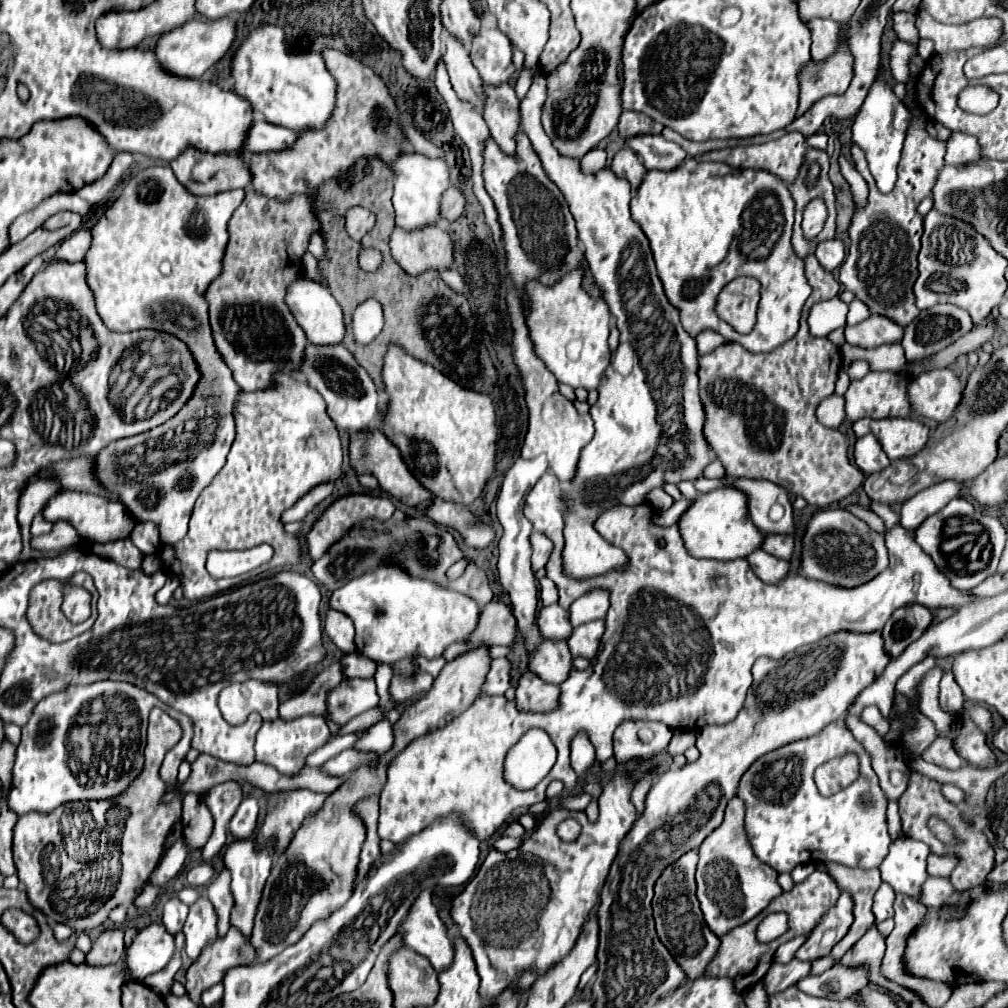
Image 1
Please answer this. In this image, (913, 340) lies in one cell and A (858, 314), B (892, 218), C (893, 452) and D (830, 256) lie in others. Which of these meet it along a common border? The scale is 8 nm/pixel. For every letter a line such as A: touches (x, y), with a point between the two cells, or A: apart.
A: apart
B: touches (913, 319)
C: apart
D: apart

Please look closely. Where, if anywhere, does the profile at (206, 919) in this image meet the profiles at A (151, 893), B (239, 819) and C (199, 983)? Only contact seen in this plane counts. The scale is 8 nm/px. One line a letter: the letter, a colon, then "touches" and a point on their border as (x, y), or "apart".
A: apart
B: apart
C: touches (204, 949)

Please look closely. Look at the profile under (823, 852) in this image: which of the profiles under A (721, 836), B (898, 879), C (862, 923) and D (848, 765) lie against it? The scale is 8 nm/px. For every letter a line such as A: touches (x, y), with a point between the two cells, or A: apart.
A: touches (749, 840)
B: touches (886, 855)
C: touches (849, 866)
D: touches (841, 788)

